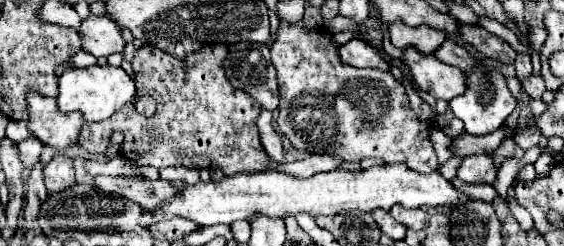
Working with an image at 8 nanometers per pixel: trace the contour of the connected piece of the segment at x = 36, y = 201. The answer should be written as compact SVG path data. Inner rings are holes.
M38 162L32 170L30 170L30 178L28 178L28 190L26 190L26 206L22 216L26 216L26 220L38 220L38 212L40 206L44 204L44 200L48 198L46 194L46 186L42 182L42 164Z

